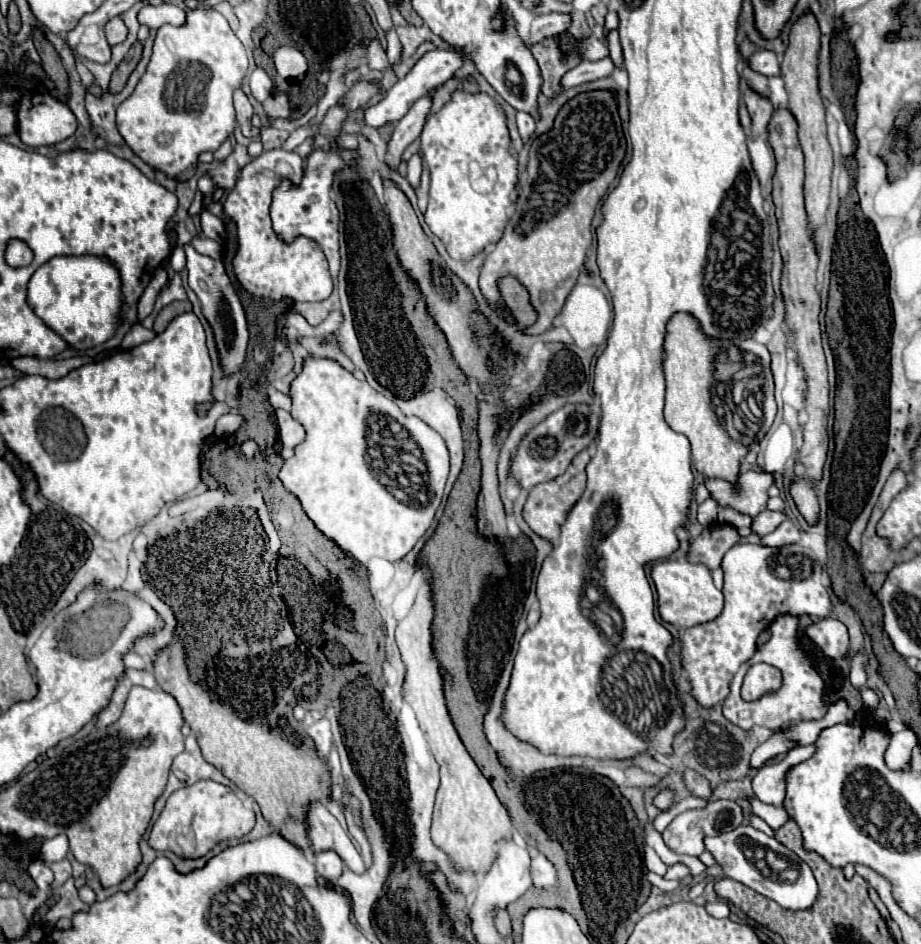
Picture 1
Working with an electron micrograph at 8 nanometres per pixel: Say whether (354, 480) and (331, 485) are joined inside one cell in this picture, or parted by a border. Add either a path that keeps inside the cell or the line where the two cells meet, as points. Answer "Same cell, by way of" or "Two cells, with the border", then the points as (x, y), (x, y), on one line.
Same cell, by way of (342, 485)

